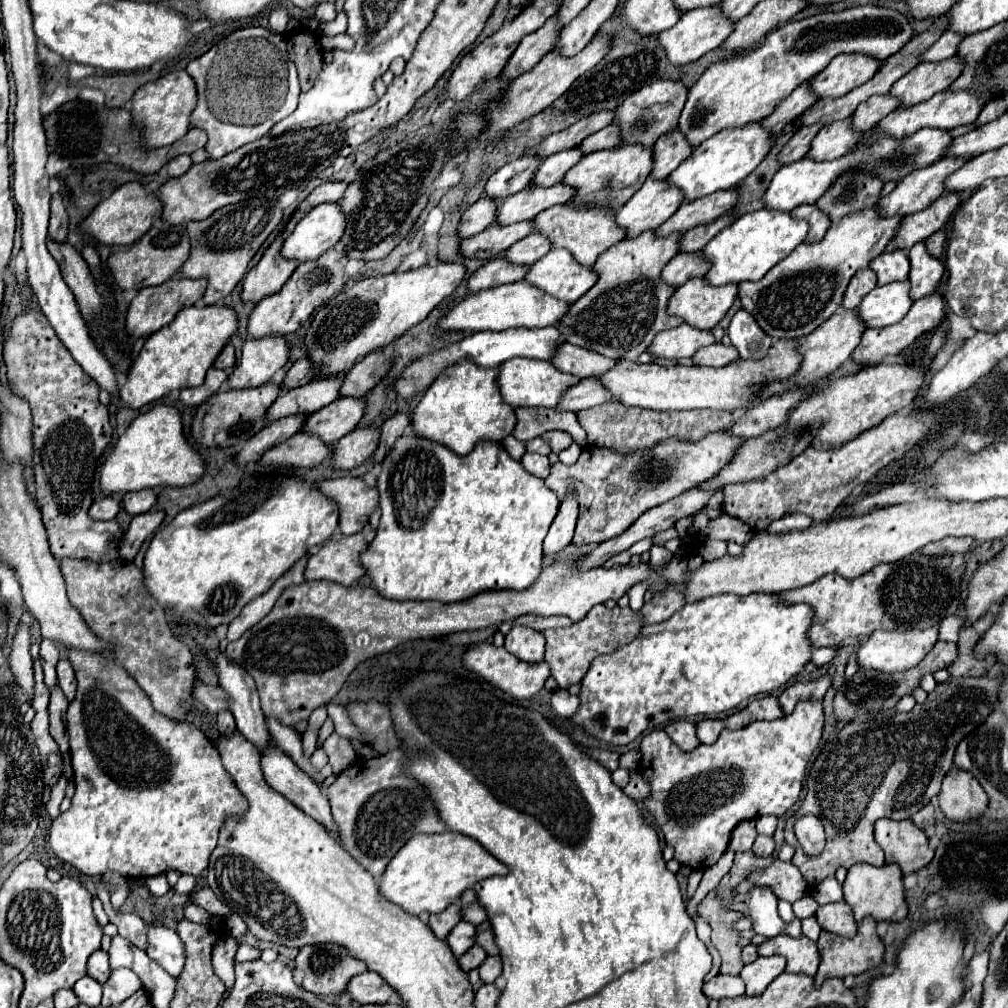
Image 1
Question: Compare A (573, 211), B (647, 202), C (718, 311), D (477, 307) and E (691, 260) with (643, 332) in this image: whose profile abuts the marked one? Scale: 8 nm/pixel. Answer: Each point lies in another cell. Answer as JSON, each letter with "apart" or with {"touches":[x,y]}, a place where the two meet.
{"A":{"touches":[608,249]},"B":{"touches":[641,233]},"C":{"touches":[671,313]},"D":{"touches":[564,314]},"E":{"touches":[662,270]}}

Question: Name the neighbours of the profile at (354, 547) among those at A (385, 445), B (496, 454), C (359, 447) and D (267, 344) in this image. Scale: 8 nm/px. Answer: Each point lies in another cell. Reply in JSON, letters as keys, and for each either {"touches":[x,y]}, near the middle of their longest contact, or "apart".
{"A":"apart","B":{"touches":[365,551]},"C":"apart","D":"apart"}

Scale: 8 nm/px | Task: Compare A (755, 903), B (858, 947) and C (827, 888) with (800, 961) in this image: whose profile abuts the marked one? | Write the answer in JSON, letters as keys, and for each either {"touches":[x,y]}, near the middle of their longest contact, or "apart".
{"A":{"touches":[785,934]},"B":{"touches":[820,958]},"C":"apart"}

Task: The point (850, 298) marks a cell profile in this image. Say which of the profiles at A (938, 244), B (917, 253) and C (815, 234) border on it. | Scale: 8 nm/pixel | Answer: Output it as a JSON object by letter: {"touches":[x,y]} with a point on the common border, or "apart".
{"A":"apart","B":"apart","C":"apart"}

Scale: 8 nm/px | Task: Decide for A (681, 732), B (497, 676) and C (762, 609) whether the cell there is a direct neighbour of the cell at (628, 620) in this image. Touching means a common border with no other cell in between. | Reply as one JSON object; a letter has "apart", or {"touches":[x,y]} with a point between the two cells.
{"A":"apart","B":{"touches":[549,666]},"C":{"touches":[609,653]}}

